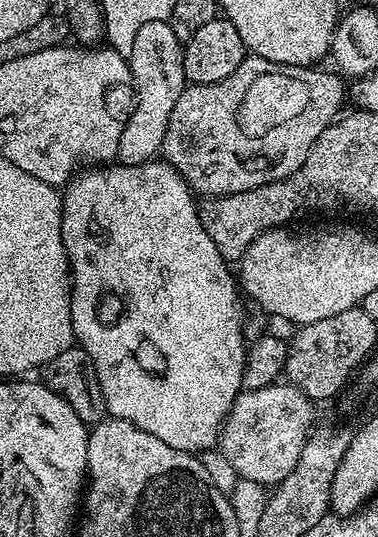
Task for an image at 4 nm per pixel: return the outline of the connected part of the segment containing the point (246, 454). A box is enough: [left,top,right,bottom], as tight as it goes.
[220,384,316,488]

